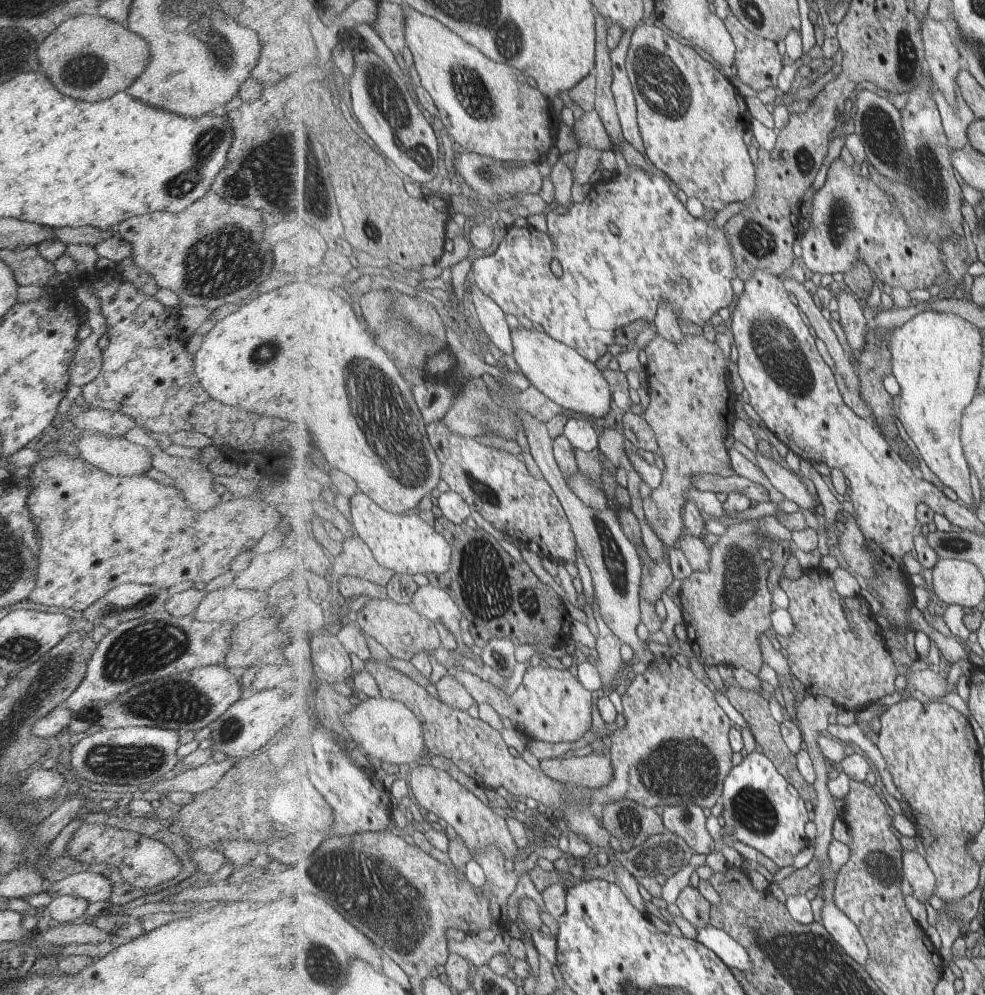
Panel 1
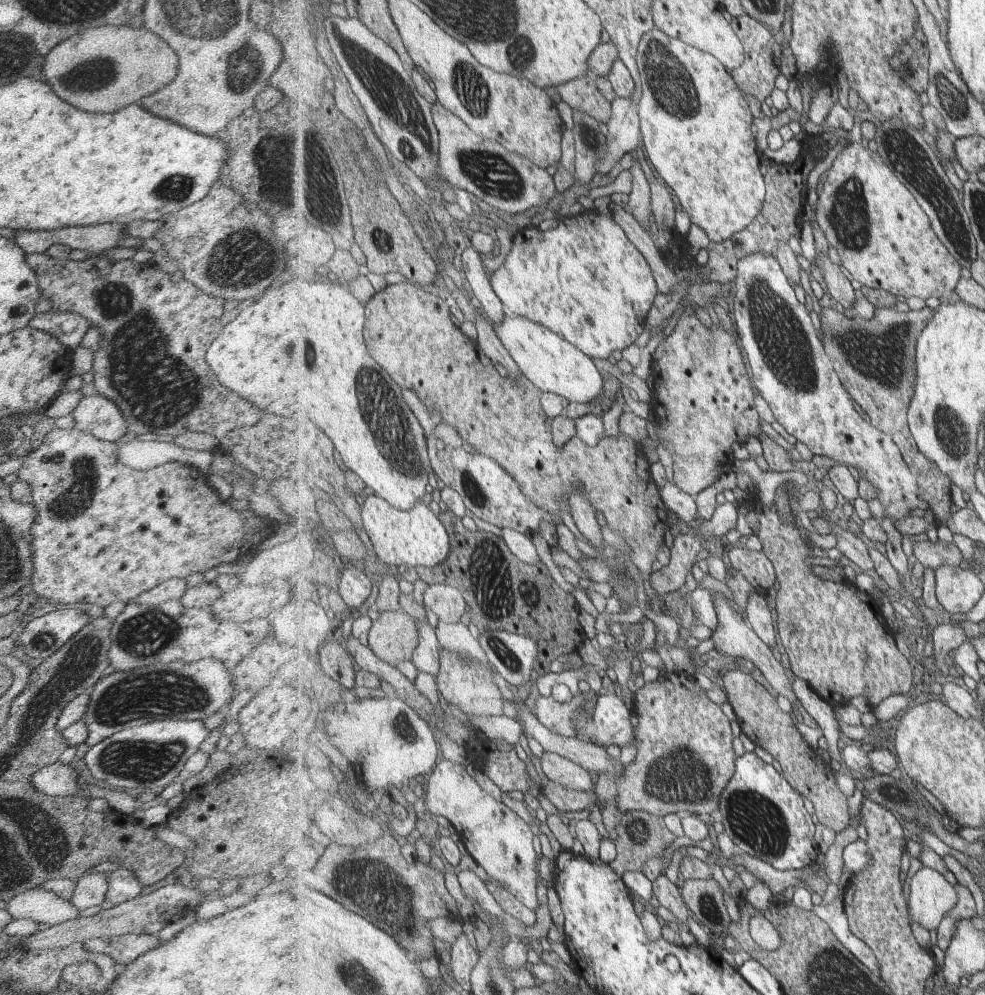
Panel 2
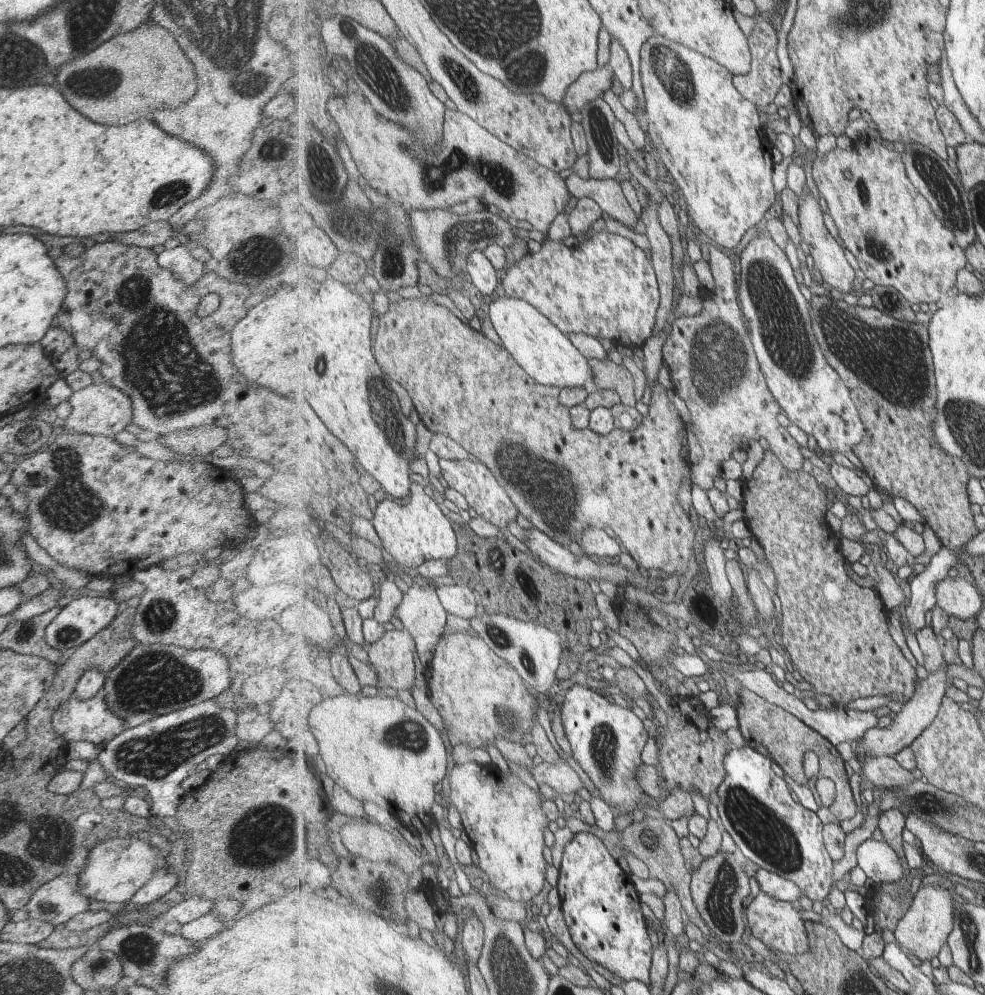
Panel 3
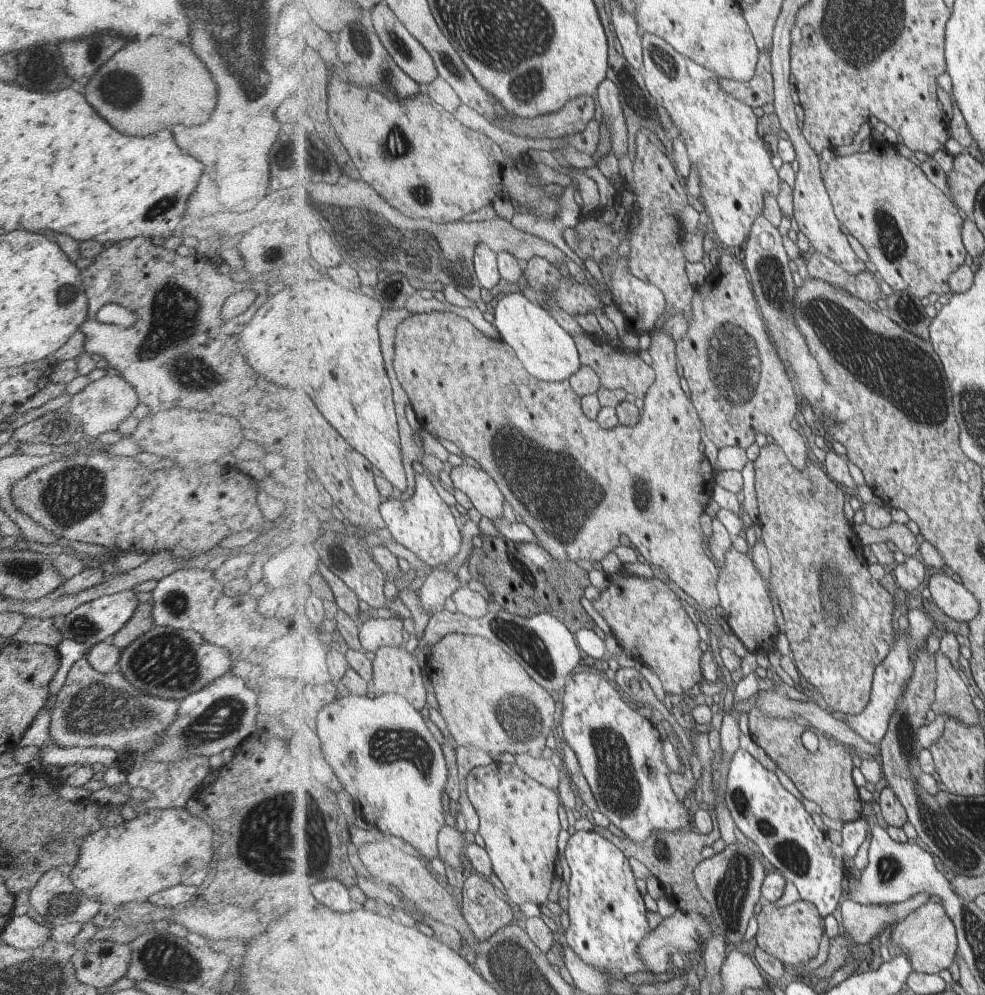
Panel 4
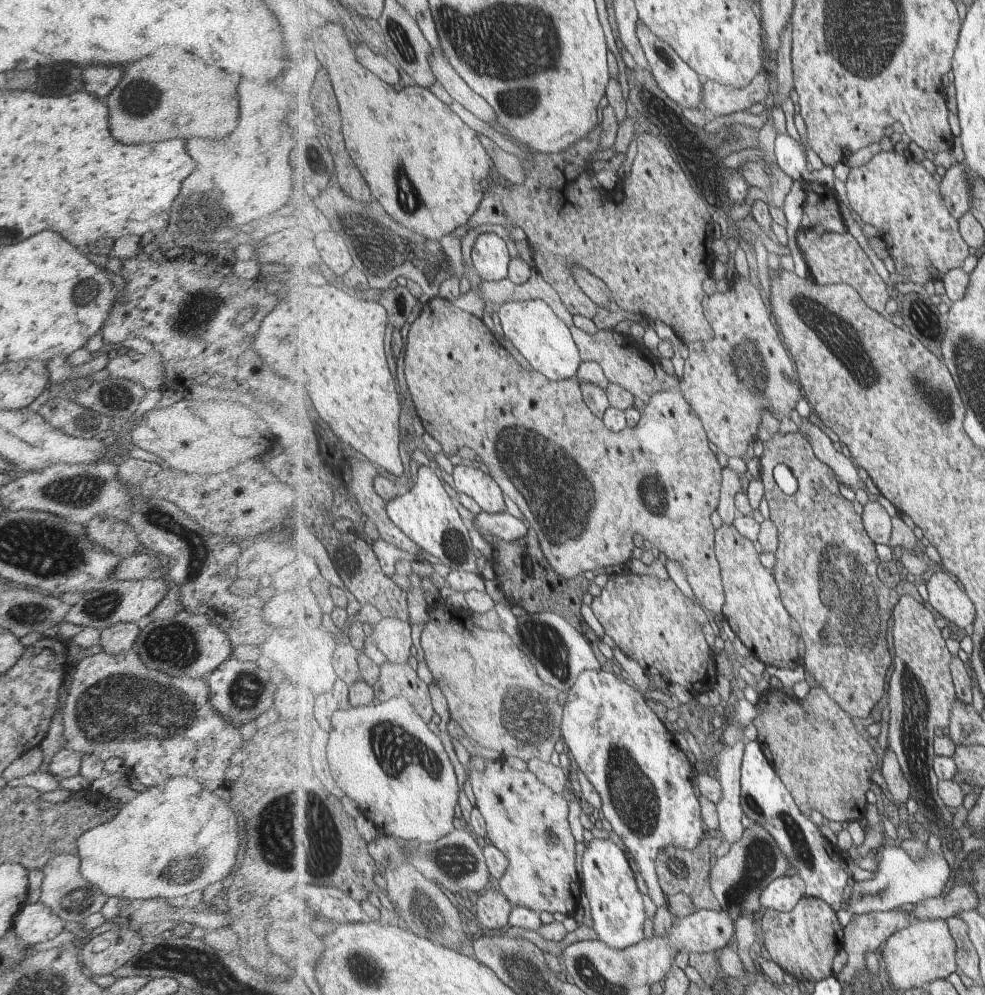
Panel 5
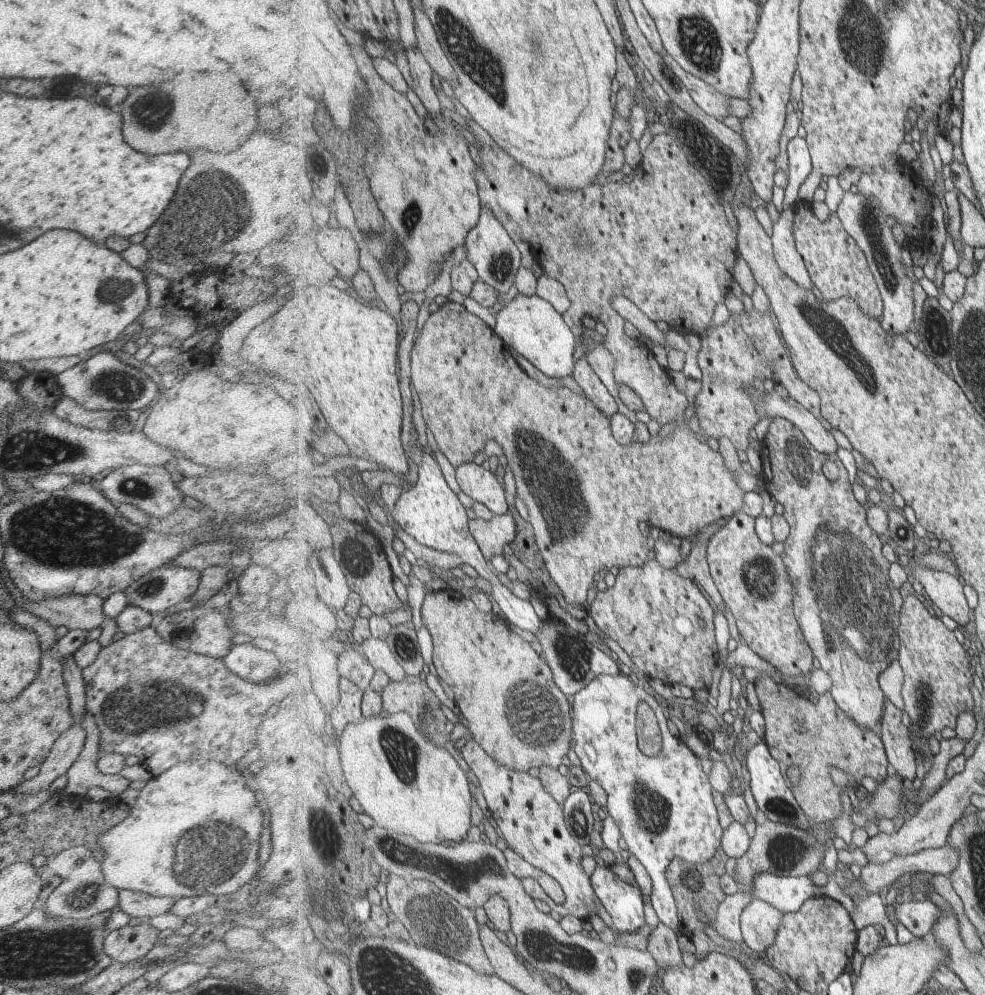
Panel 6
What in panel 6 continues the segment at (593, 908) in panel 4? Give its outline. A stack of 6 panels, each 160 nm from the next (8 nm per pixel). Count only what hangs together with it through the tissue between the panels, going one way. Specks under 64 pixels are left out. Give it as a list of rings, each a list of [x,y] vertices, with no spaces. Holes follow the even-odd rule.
[[[613,860],[607,868],[597,866],[591,877],[596,896],[618,932],[633,932],[645,926],[641,888],[628,866],[621,868]]]

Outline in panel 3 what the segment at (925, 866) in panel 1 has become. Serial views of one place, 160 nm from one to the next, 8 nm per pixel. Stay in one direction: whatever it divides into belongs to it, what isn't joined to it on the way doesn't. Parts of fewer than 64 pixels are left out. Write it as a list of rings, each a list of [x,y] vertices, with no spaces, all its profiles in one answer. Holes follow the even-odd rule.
[[[933,885],[921,886],[907,914],[899,921],[895,937],[906,953],[916,962],[933,960],[935,956],[939,956],[941,948],[948,944],[951,933],[954,932],[954,922],[961,905],[961,900],[947,889]]]

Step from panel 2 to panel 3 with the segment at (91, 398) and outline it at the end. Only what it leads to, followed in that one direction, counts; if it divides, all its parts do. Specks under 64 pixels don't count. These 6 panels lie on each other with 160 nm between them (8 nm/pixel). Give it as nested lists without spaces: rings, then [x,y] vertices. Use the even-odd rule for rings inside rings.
[[[107,381],[100,384],[91,383],[81,390],[73,391],[67,400],[71,412],[61,423],[69,433],[112,438],[131,423],[132,404],[129,396]]]

